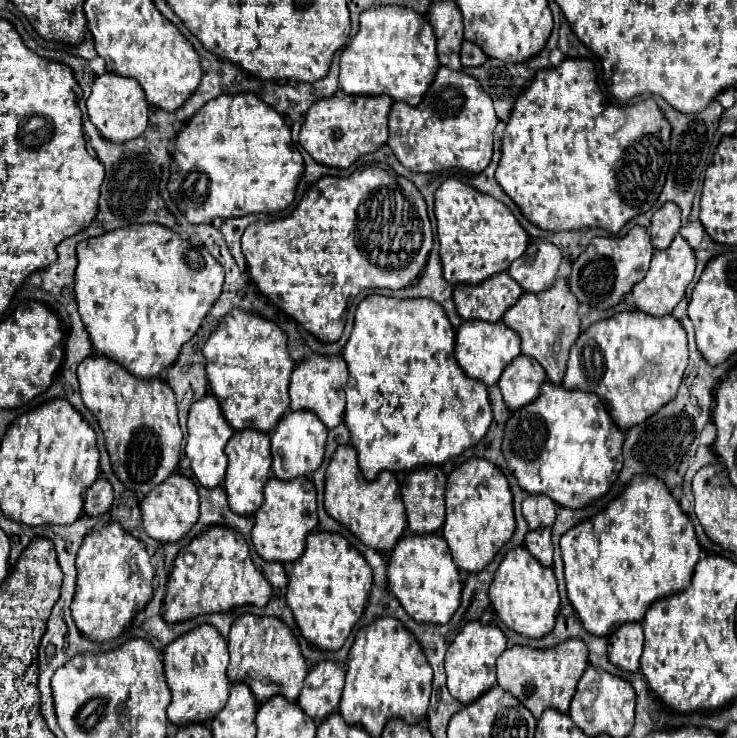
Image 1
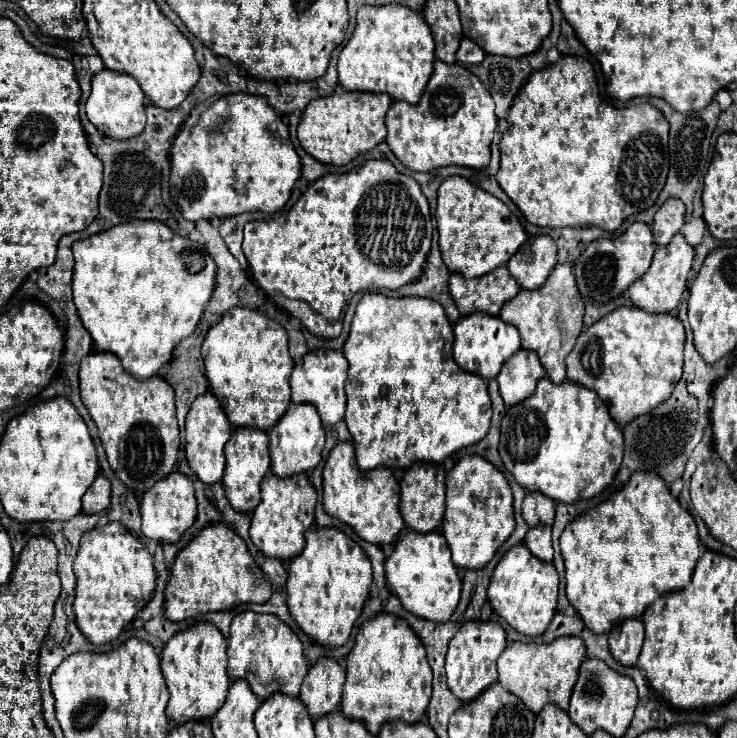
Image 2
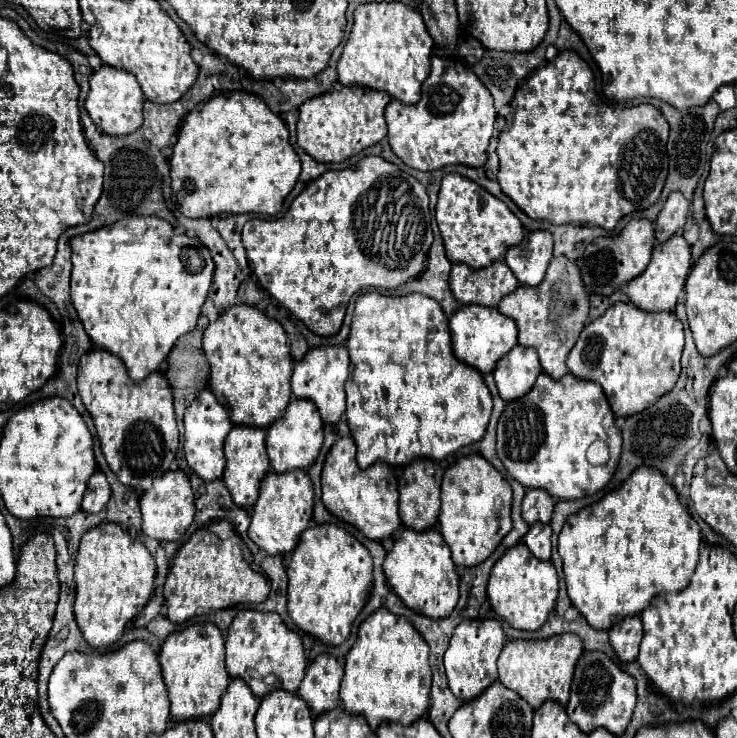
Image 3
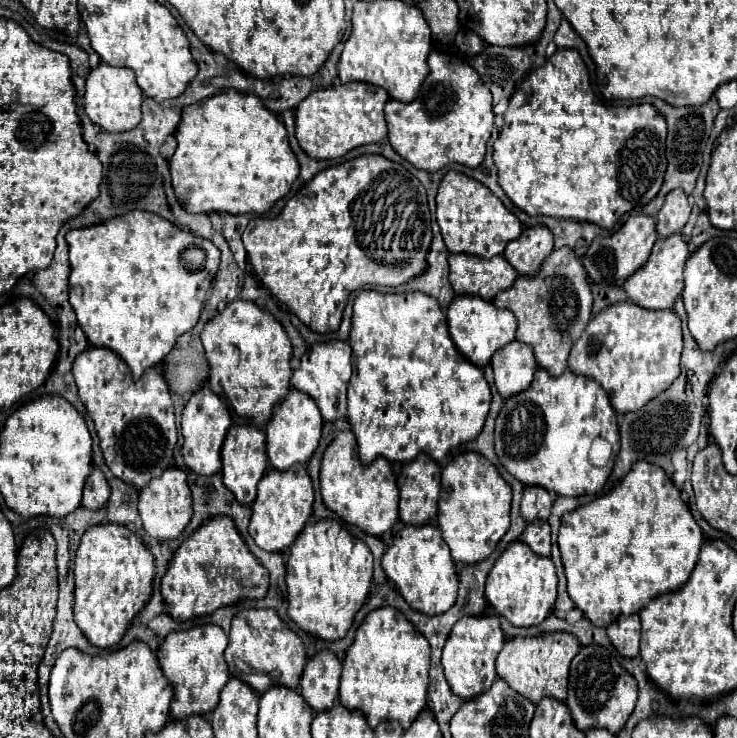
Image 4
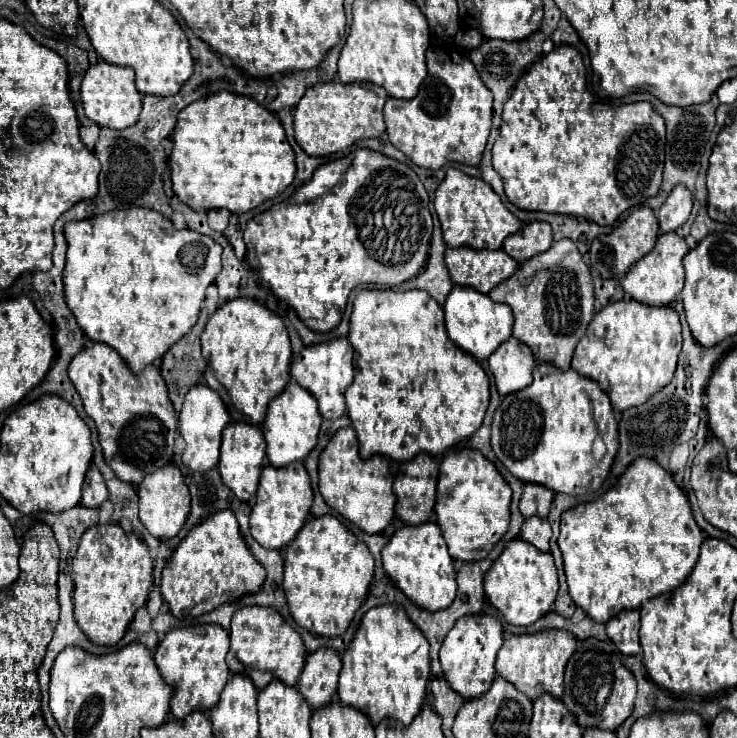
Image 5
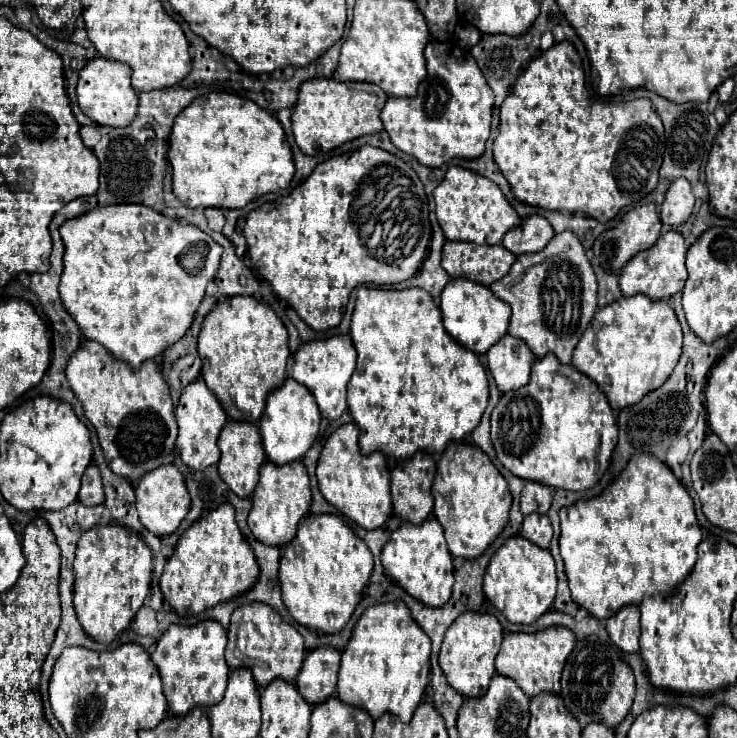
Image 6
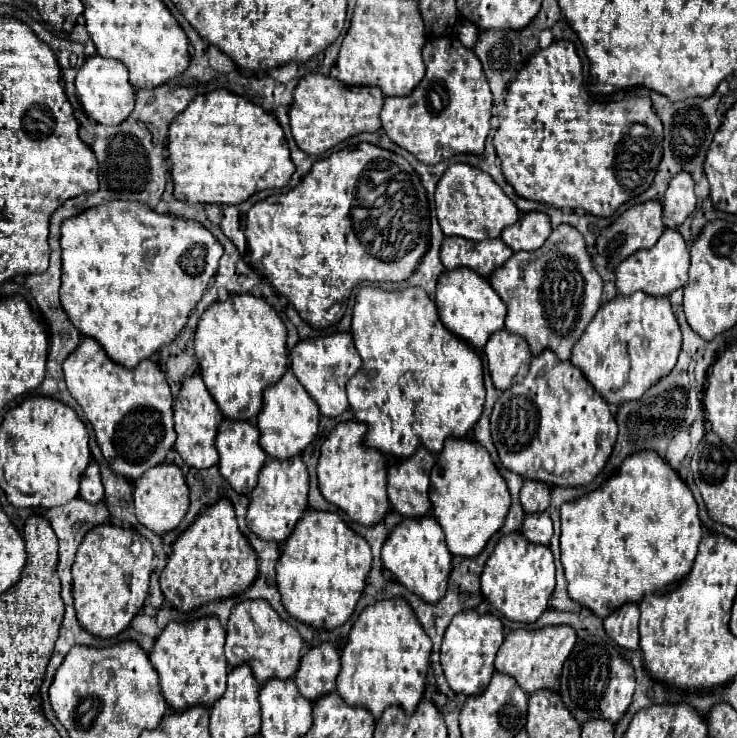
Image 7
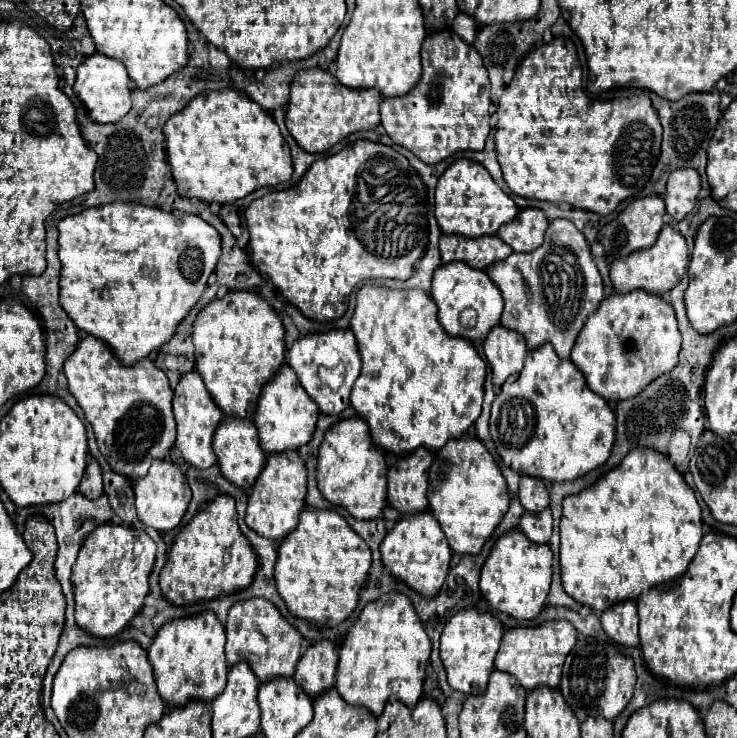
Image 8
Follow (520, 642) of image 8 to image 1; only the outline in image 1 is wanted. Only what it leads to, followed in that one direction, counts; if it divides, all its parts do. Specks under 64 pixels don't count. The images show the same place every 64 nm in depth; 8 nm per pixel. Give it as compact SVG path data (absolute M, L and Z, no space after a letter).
M570 638L552 648L530 648L530 646L512 646L502 652L496 662L498 670L498 686L506 688L512 696L516 696L536 718L544 712L544 708L556 708L560 712L568 712L570 700L576 692L576 684L586 670L588 664L588 648L582 640Z

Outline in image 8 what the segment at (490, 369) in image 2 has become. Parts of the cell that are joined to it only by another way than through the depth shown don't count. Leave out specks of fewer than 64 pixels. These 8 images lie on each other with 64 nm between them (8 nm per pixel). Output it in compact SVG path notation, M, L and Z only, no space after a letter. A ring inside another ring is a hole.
M450 262L450 264L438 266L434 270L434 276L432 276L430 296L438 306L438 320L440 320L442 328L450 336L462 336L468 340L484 340L488 330L500 322L500 314L504 308L504 300L500 296L498 286L486 276L484 270L472 268L466 262ZM468 306L478 312L478 324L474 328L462 330L458 324L458 314L462 308L468 308Z

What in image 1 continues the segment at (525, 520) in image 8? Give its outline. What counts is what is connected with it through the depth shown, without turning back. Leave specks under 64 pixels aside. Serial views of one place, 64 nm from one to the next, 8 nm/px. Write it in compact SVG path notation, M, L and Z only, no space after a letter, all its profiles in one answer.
M536 528L526 534L524 546L528 552L542 564L552 566L552 540L550 540L550 528Z

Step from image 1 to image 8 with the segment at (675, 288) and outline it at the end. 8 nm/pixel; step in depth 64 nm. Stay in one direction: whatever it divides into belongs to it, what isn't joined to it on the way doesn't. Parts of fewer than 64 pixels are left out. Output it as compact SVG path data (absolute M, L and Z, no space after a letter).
M664 226L652 248L636 250L626 258L614 260L610 266L610 280L616 292L630 292L634 288L642 288L650 294L664 294L670 288L674 288L674 284L678 284L678 280L684 274L686 262L688 262L688 250L684 236L676 232L672 226Z

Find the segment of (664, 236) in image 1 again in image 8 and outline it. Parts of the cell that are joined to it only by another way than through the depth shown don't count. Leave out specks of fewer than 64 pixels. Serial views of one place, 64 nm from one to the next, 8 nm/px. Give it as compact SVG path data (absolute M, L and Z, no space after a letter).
M676 168L676 172L670 174L664 192L664 202L666 202L666 212L672 218L682 220L694 210L698 192L702 188L700 182L702 182L700 174L694 168Z

